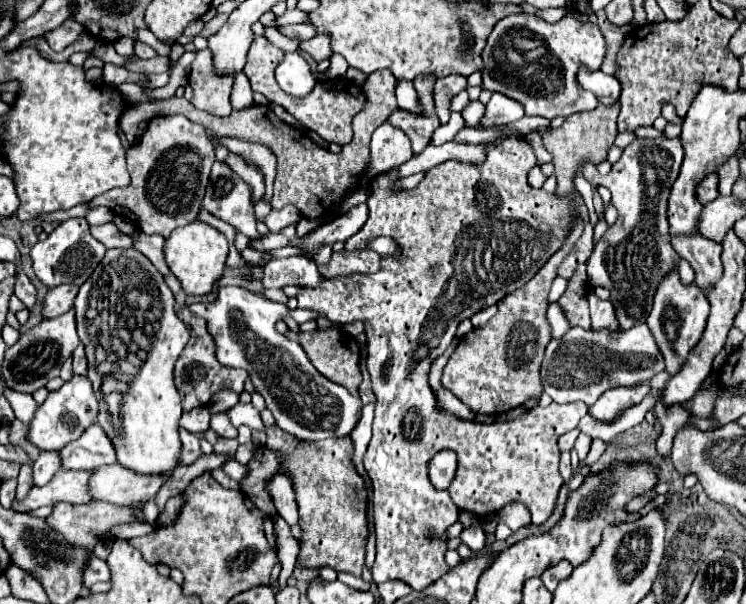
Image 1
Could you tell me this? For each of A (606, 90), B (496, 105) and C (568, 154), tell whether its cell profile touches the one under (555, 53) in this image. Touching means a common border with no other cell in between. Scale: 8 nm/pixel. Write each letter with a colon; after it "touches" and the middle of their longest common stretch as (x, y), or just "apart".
A: touches (583, 86)
B: touches (511, 99)
C: touches (583, 111)

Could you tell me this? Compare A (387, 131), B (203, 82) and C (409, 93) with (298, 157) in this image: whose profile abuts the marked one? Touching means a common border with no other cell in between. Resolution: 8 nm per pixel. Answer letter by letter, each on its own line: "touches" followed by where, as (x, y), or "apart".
A: touches (369, 147)
B: touches (209, 112)
C: touches (395, 95)

